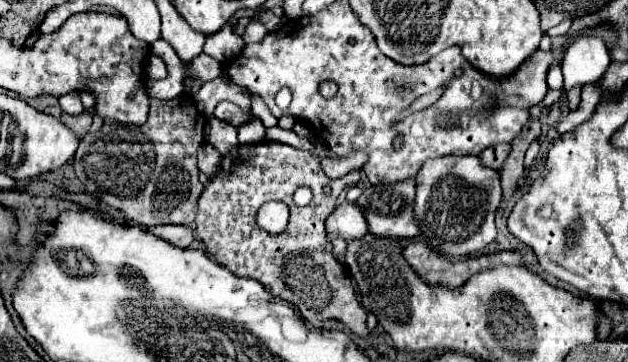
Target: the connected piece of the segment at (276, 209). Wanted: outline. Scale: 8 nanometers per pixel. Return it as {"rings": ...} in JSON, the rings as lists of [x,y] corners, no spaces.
{"rings":[[[270,201],[270,203],[266,205],[266,209],[260,209],[260,211],[258,211],[256,223],[258,223],[258,227],[260,227],[262,231],[266,231],[268,235],[280,235],[280,233],[286,231],[288,219],[290,219],[288,205],[278,203],[278,201]]]}

